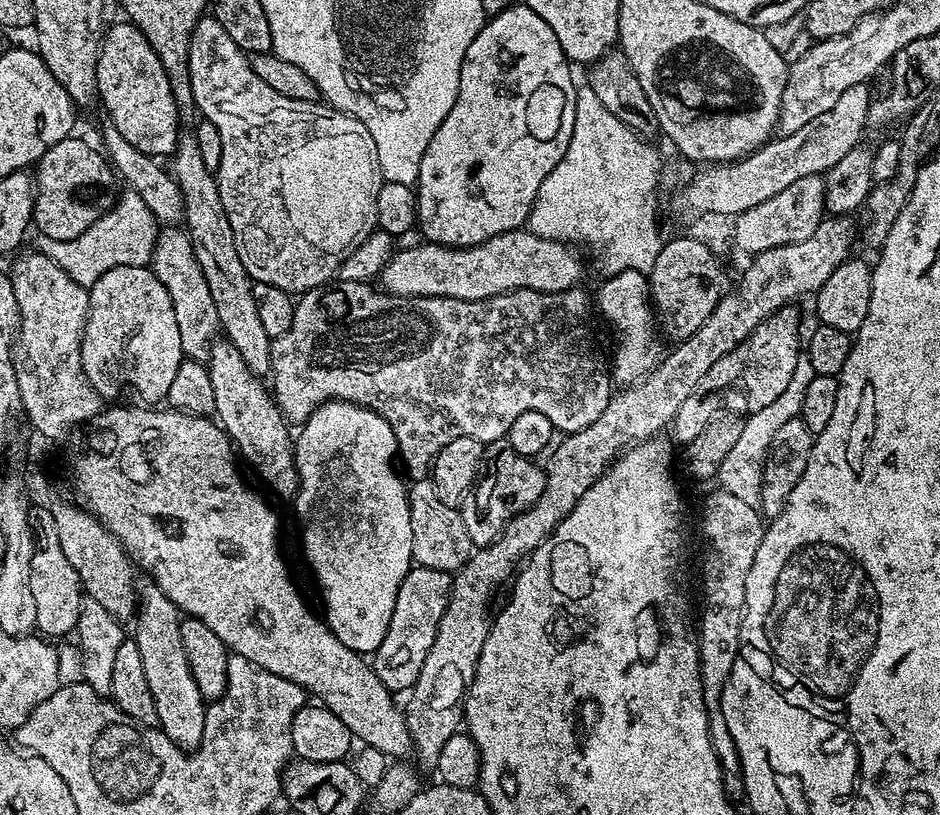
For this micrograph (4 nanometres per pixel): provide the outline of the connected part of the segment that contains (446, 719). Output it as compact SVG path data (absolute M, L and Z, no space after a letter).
M829 215L820 223L818 230L814 230L814 234L810 234L810 238L805 238L802 242L790 242L786 246L774 246L774 250L759 252L756 256L751 257L750 263L752 265L741 274L736 289L733 292L731 289L720 299L714 314L710 314L710 318L697 332L690 334L688 340L679 341L673 347L676 349L669 356L667 353L648 375L643 376L634 384L621 387L613 395L611 402L606 406L606 410L602 410L602 414L598 414L598 418L594 422L590 422L590 426L586 426L577 432L567 433L561 439L564 441L560 445L557 443L551 449L550 455L547 457L549 460L548 464L546 463L544 474L546 486L542 498L538 498L538 502L531 504L525 512L519 512L504 527L496 540L490 542L485 548L475 549L469 556L468 561L460 567L460 571L452 577L452 593L448 599L446 614L442 614L442 622L438 622L438 634L434 638L434 646L430 646L430 654L426 654L426 662L422 662L422 670L418 674L414 686L407 693L406 699L408 701L402 704L404 721L407 729L410 730L414 754L418 756L419 762L424 767L429 768L429 770L435 767L446 740L456 734L461 727L464 714L464 697L468 695L468 688L472 684L478 666L478 658L482 654L482 646L492 628L493 617L490 612L488 616L488 607L492 604L492 595L504 583L505 587L513 579L514 573L531 557L532 551L567 518L570 510L574 510L574 506L582 498L582 494L586 494L586 490L590 490L590 486L594 486L597 478L608 469L608 465L624 449L661 433L668 425L671 425L678 414L678 406L682 406L682 402L686 402L690 390L694 390L694 386L698 386L698 382L702 382L706 370L710 370L710 366L714 366L714 362L718 362L718 358L722 358L722 354L730 354L730 350L734 350L734 346L743 342L763 320L770 318L770 314L774 314L779 308L791 305L796 302L799 296L804 296L807 292L815 294L820 291L821 286L826 282L826 278L830 278L830 274L834 274L836 267L849 259L848 247L855 240L858 240L858 224L857 221L855 224L852 219L851 215Z

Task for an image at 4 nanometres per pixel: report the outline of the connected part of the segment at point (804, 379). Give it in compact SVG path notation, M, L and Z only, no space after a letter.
M801 354L798 358L798 366L794 366L794 375L790 377L786 390L782 390L782 394L778 394L778 398L774 398L774 402L770 402L770 406L762 406L762 410L751 413L745 419L741 436L726 454L722 466L716 471L719 487L734 494L741 502L746 502L746 506L754 506L759 509L762 498L764 463L768 457L770 442L774 442L774 434L784 423L799 417L802 398L806 395L806 386L810 386L810 382L816 375L815 370L810 366L807 355Z

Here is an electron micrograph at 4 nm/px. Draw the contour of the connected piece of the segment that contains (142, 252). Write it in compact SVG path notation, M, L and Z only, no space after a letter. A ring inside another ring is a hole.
M124 190L119 193L116 205L105 216L99 216L86 234L78 234L76 240L44 240L42 248L74 282L91 289L92 284L98 282L106 270L114 270L114 266L151 265L157 235L158 223L149 206L136 192Z

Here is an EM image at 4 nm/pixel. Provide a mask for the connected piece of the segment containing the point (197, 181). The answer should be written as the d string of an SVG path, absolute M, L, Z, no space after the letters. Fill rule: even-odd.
M181 131L176 151L170 157L170 173L178 184L184 203L183 227L194 246L194 258L198 258L198 266L202 274L206 274L206 286L210 286L210 294L214 298L214 310L218 310L220 327L223 335L231 341L234 350L242 354L242 362L250 366L250 370L256 376L267 377L272 371L272 341L273 337L266 334L258 314L258 306L254 302L253 280L250 274L246 274L246 266L242 266L242 258L238 258L238 246L234 246L234 230L230 230L230 218L226 218L226 209L222 206L222 194L218 194L216 185L216 174L206 170L202 162L202 154L198 151L198 138L195 131Z

